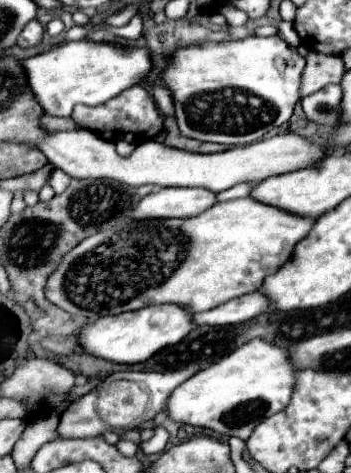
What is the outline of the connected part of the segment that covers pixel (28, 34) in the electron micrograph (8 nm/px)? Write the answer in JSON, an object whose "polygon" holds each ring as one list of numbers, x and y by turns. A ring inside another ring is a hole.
{"polygon":[[33,19,31,23,27,23,27,27,23,27,19,39,17,39,17,45,21,47,35,47,41,43,41,37,43,37,43,27,37,19]]}

